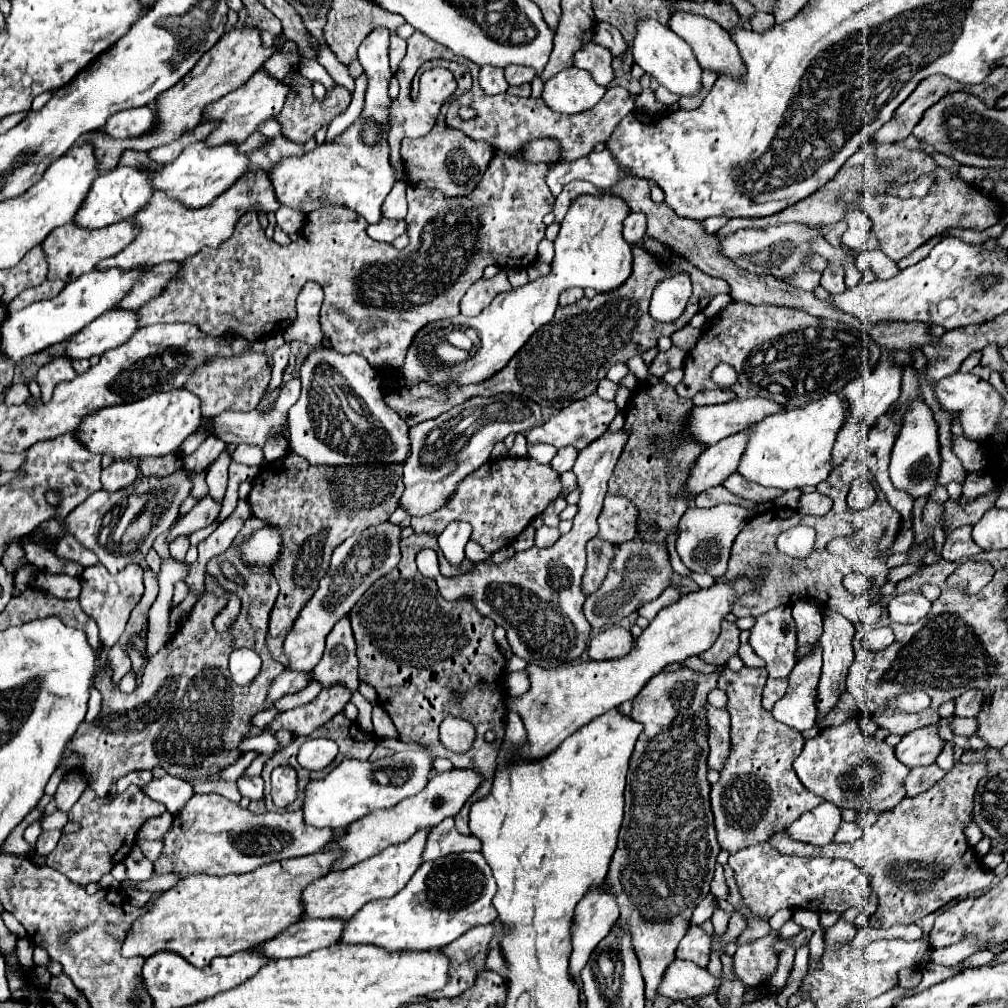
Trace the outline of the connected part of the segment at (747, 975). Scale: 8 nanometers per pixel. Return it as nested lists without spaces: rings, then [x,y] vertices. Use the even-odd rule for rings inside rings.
[[[769,933],[763,939],[737,947],[737,953],[733,957],[733,971],[745,987],[767,985],[767,981],[773,977],[777,969],[777,953],[773,951],[773,945],[777,941],[779,933]]]

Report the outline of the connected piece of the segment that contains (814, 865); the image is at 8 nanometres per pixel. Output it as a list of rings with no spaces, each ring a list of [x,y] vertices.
[[[769,843],[741,849],[729,857],[729,865],[735,871],[735,883],[739,887],[743,903],[751,909],[751,917],[761,921],[769,921],[779,909],[845,913],[849,907],[865,907],[869,895],[873,893],[865,873],[851,861],[781,855]]]

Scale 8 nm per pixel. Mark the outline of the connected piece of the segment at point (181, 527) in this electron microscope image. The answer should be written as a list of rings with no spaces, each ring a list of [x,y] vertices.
[[[209,497],[201,499],[191,511],[187,511],[183,517],[177,519],[177,523],[173,525],[173,529],[167,535],[167,543],[177,539],[179,535],[191,535],[197,529],[211,525],[217,519],[219,511],[221,511],[221,507],[213,499],[209,499]]]

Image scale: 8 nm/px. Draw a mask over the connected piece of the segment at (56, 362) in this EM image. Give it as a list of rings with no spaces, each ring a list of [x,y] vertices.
[[[55,357],[51,359],[49,365],[41,367],[37,373],[37,383],[41,387],[41,401],[47,401],[47,397],[51,397],[57,383],[67,379],[71,381],[71,377],[75,377],[75,371],[65,357]]]

